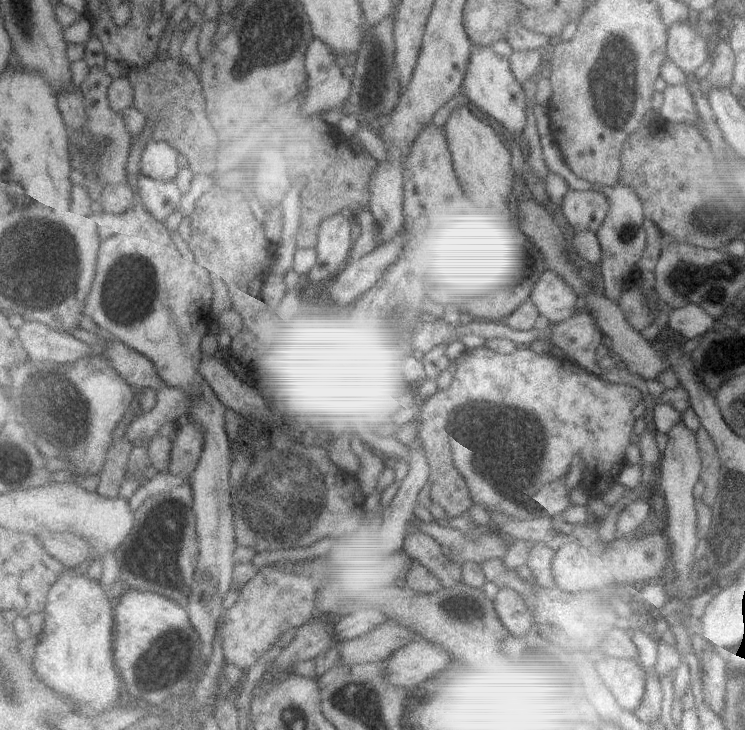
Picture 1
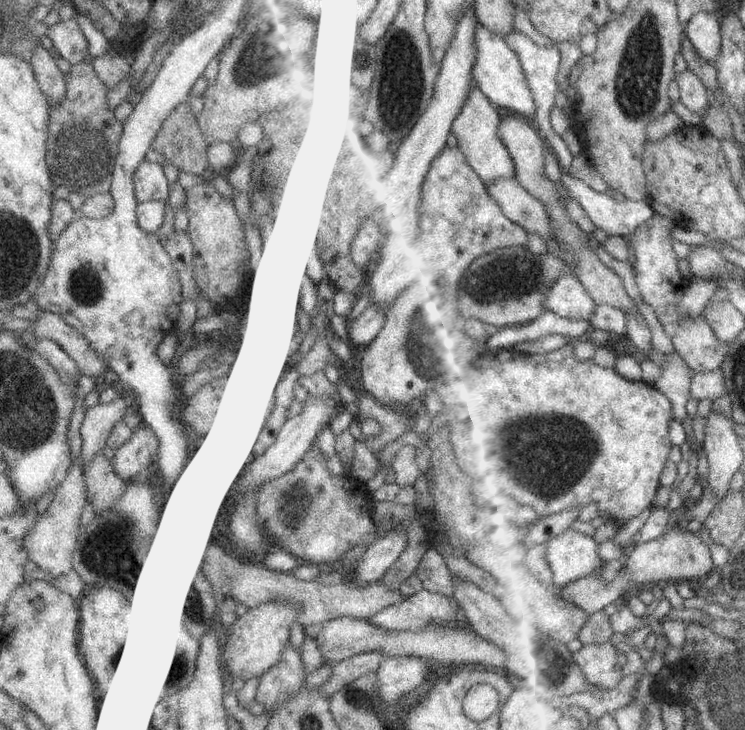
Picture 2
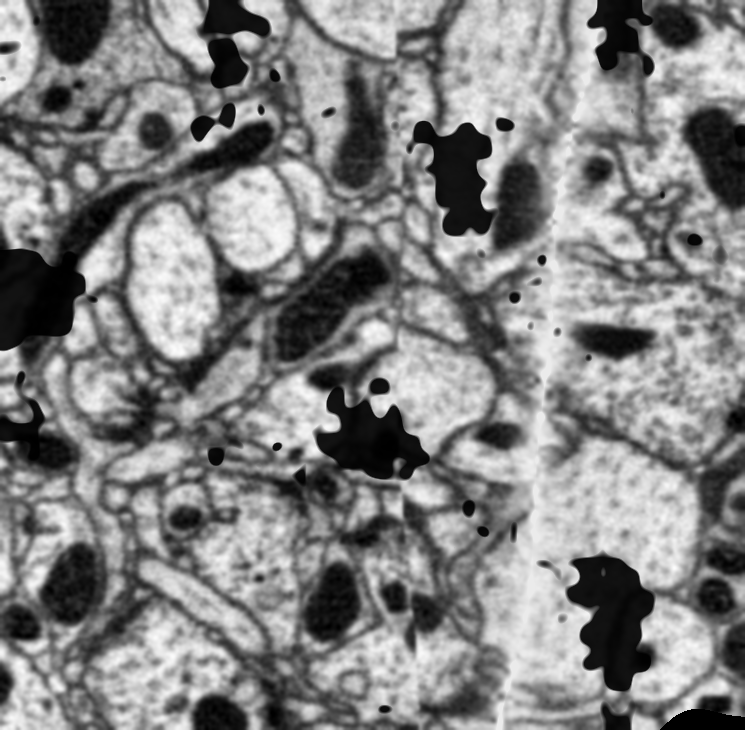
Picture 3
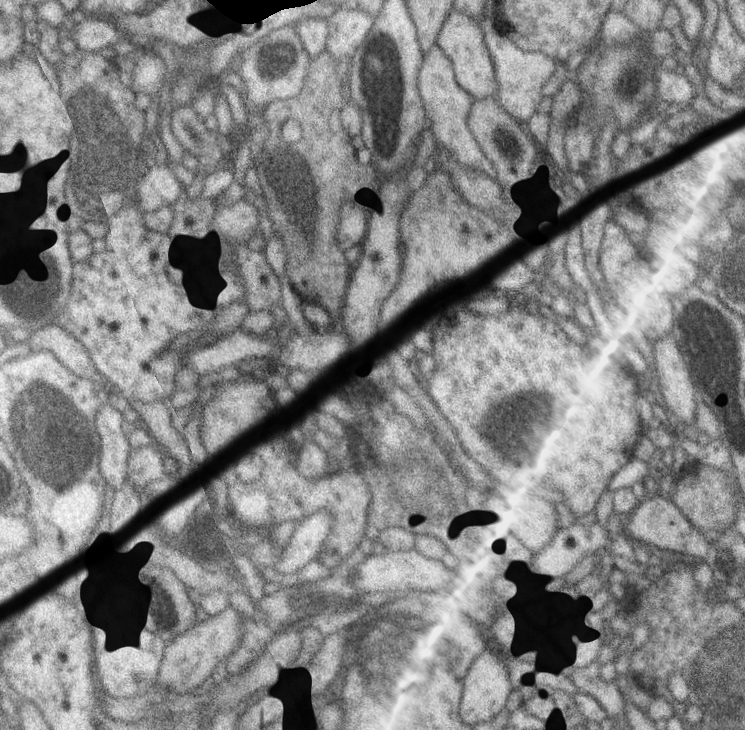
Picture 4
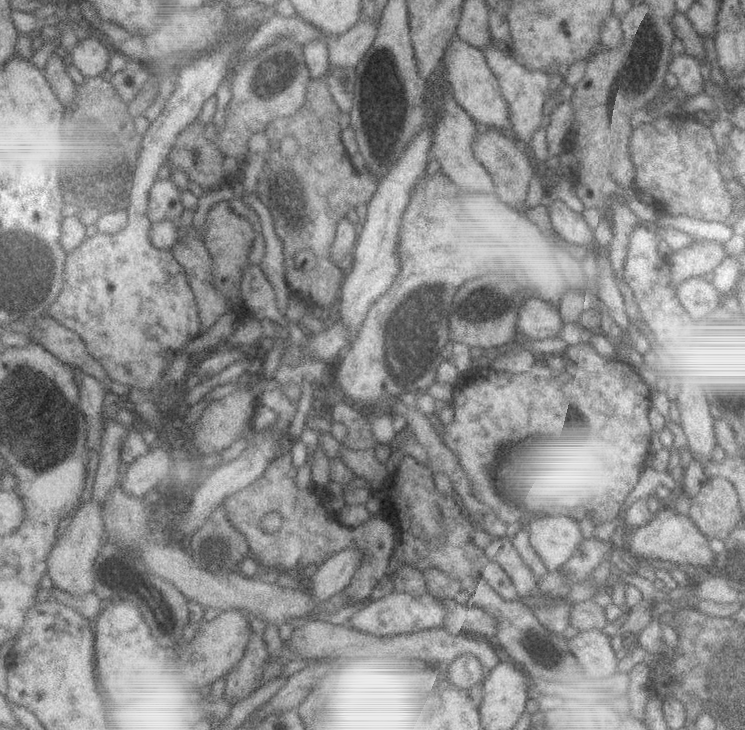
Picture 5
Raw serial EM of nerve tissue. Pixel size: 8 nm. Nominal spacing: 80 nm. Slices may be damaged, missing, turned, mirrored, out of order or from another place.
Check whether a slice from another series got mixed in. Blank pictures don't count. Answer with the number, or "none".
3

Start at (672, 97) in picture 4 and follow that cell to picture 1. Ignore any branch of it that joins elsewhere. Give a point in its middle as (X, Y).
(679, 106)

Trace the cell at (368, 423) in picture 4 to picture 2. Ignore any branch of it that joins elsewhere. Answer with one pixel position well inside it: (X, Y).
(469, 531)

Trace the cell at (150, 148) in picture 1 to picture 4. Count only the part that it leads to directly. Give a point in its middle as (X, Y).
(160, 187)

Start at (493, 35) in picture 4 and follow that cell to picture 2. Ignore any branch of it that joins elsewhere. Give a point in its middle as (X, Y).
(542, 64)

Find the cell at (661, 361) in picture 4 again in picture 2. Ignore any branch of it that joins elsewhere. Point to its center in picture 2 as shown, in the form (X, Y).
(724, 450)

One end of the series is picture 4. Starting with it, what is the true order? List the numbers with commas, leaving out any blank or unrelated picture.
4, 5, 2, 1

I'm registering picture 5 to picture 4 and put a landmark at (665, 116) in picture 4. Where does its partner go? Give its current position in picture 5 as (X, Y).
(669, 92)

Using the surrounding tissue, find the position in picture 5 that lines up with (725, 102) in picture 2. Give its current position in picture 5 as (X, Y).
(723, 90)

